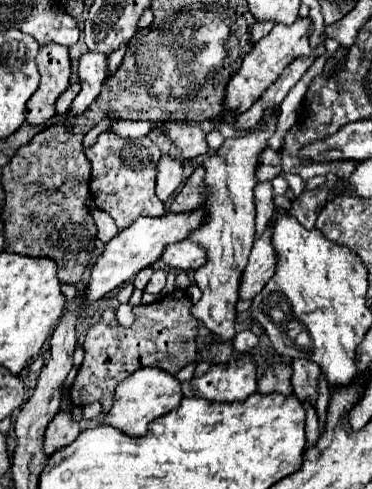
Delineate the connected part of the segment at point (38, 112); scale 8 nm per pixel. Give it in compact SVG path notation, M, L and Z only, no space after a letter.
M40 47L38 51L38 69L40 69L40 87L30 97L26 105L26 123L42 125L56 115L56 99L66 91L70 83L70 57L68 47Z

